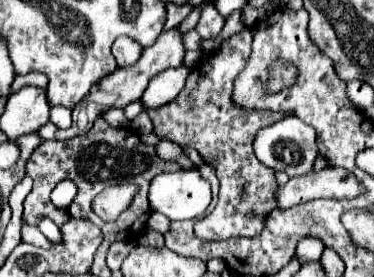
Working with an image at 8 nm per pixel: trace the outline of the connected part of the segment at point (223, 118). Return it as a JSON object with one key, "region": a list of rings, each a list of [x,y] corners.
{"region":[[[243,32],[227,38],[223,46],[213,54],[205,56],[191,70],[185,88],[175,100],[149,110],[155,124],[155,134],[159,138],[173,140],[181,146],[193,146],[201,160],[215,168],[219,178],[219,202],[215,210],[203,220],[195,222],[195,236],[201,240],[227,240],[233,236],[257,236],[265,228],[269,212],[277,208],[277,178],[271,168],[261,164],[253,156],[253,136],[269,124],[293,116],[293,112],[273,112],[273,110],[247,110],[233,104],[233,80],[241,74],[245,60],[251,52],[251,32]]]}

